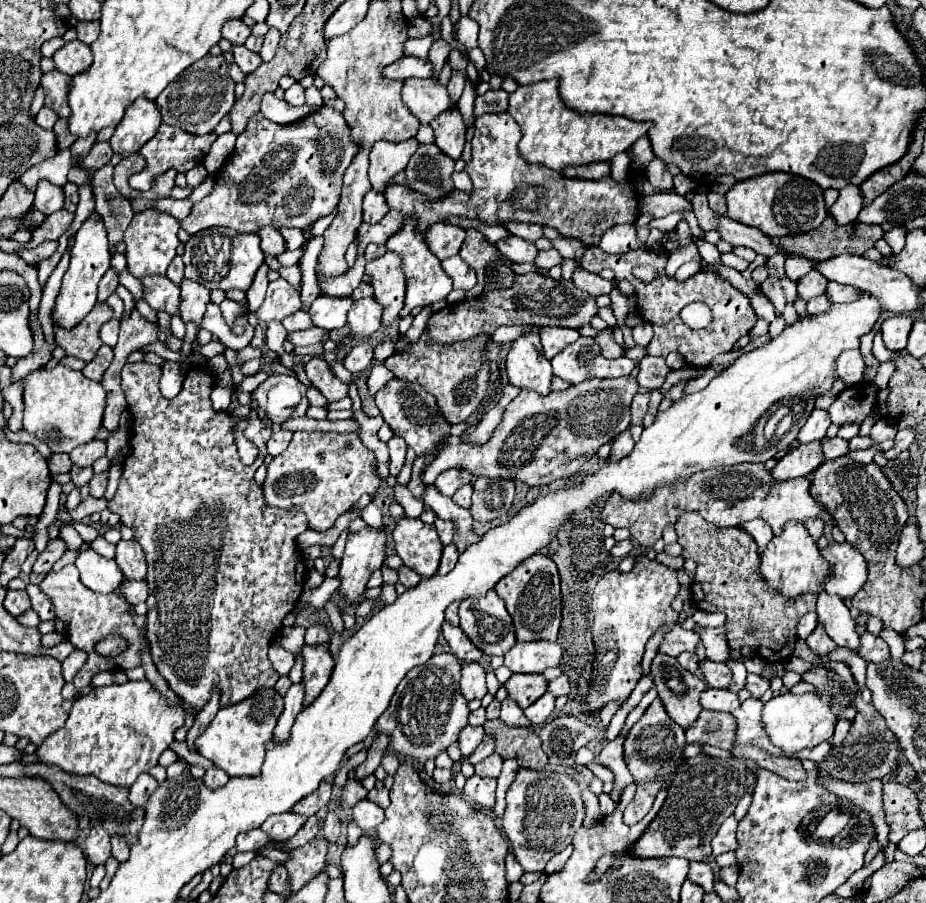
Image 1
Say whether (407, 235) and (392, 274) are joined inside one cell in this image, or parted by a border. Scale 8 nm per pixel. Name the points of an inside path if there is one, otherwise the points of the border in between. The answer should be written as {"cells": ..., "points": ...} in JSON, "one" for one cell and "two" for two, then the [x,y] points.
{"cells":"two","points":[[388,251],[397,252],[400,255],[402,270],[406,277],[405,306],[400,310],[399,319]]}

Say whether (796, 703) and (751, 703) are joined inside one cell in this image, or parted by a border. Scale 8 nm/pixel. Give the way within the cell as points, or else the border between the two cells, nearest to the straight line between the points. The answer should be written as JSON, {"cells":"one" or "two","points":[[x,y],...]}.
{"cells":"two","points":[[765,704],[762,710],[764,728],[774,746],[779,746],[784,750],[784,755]]}

